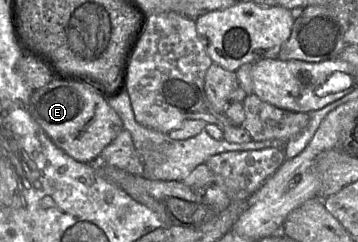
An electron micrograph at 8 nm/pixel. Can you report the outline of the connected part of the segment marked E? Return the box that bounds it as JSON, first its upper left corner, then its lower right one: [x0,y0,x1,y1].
[29,79,124,163]

